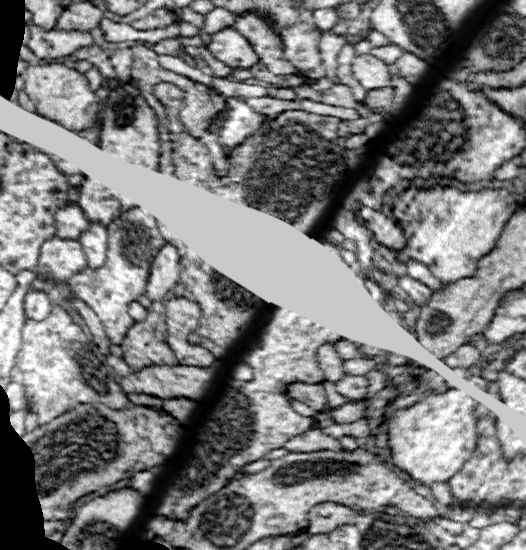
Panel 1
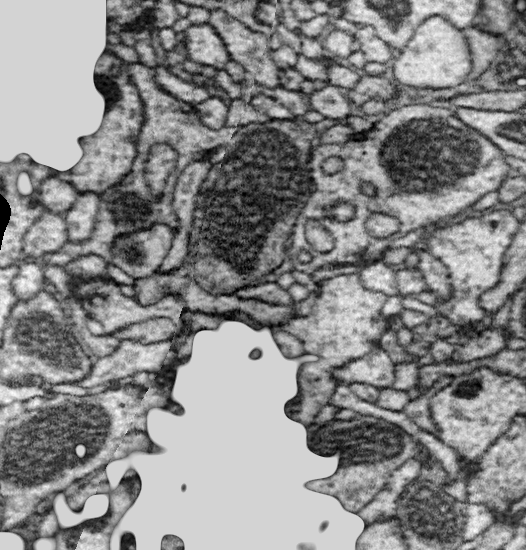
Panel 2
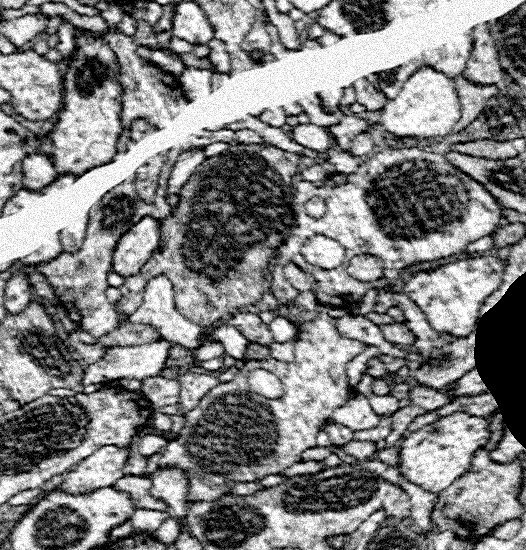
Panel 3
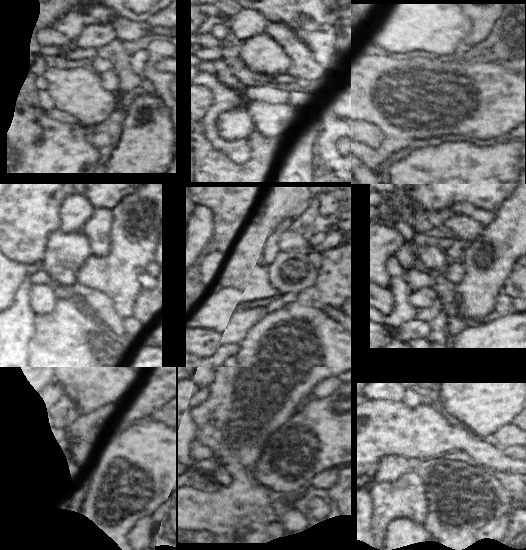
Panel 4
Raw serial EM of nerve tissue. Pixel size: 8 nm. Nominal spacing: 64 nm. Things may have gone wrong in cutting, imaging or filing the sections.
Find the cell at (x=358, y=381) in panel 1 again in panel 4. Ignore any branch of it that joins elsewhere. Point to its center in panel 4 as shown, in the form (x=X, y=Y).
(x=424, y=298)

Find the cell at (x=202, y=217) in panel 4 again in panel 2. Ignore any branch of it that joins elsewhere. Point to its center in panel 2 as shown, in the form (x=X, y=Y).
(x=140, y=255)

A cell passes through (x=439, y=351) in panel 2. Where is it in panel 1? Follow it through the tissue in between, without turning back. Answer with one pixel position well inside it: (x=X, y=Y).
(x=467, y=355)

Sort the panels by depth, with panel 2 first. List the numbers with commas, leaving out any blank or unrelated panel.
2, 3, 1, 4

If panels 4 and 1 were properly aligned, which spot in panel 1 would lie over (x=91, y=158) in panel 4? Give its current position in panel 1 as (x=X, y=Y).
(x=62, y=186)

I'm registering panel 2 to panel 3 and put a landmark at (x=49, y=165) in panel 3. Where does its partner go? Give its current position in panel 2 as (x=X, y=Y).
(x=70, y=194)

